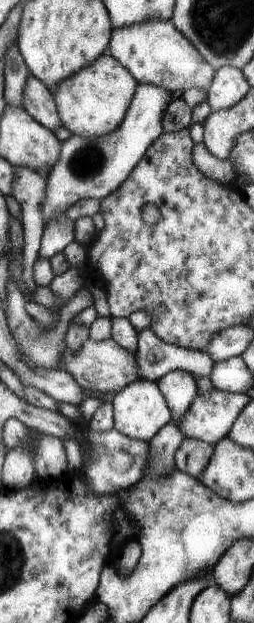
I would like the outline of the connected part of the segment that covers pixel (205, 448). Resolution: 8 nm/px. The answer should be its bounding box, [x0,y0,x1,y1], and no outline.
[174,438,213,478]

